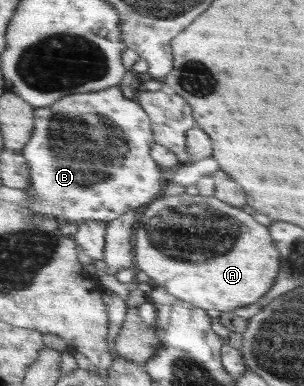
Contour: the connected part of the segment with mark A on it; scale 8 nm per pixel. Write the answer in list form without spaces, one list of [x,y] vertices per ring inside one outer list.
[[[184,193],[154,198],[141,213],[133,243],[134,267],[137,271],[144,271],[156,282],[155,287],[166,289],[171,296],[205,311],[211,308],[220,312],[235,311],[238,307],[260,300],[272,288],[280,266],[279,254],[269,229],[250,217],[247,208],[228,205],[213,195],[206,197]]]

